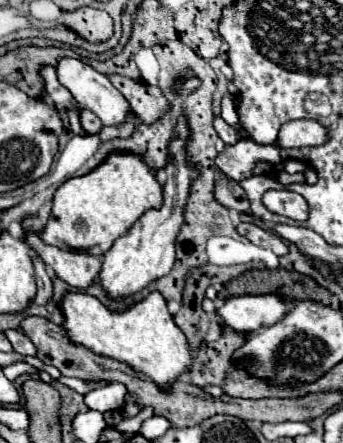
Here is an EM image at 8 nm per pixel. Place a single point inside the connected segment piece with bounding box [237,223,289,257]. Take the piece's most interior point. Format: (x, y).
(268, 239)

